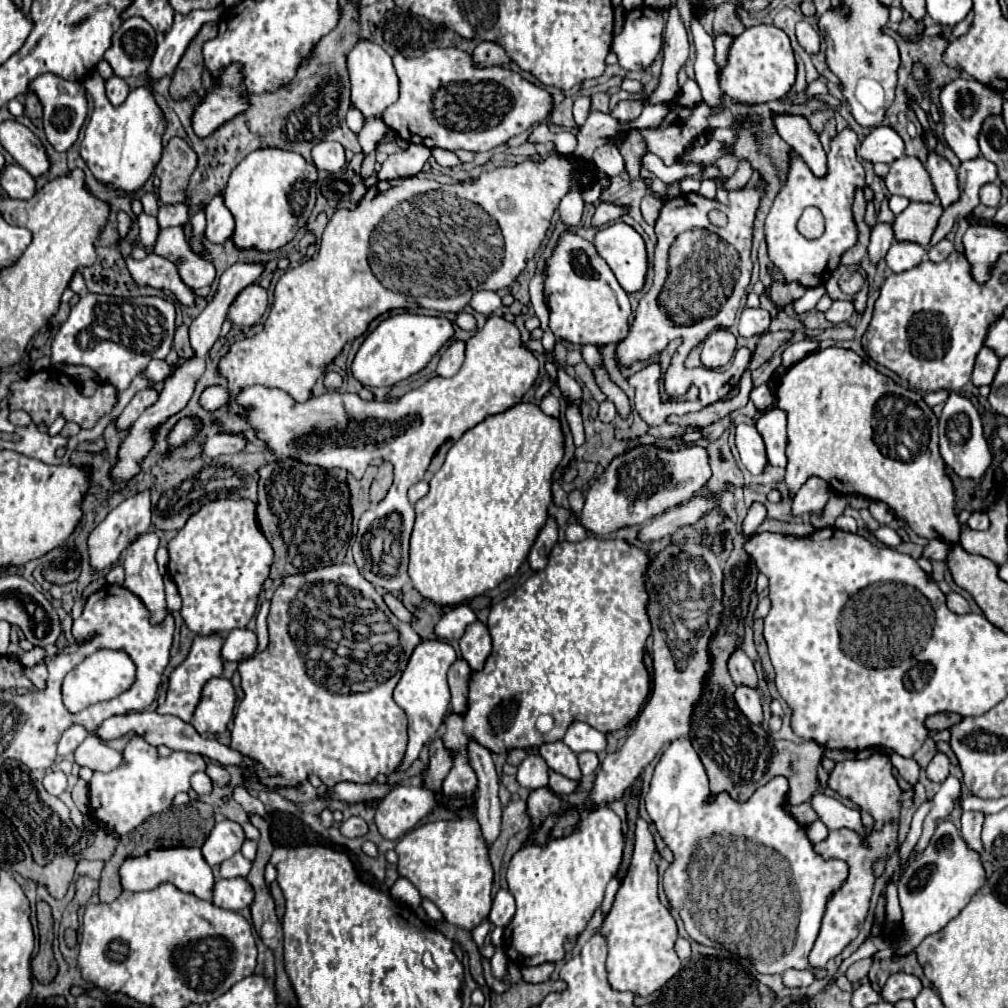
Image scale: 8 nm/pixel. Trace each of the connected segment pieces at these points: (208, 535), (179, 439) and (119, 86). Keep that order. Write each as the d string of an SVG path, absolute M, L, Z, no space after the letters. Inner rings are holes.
M216 499L202 505L186 525L166 543L170 561L168 573L172 575L178 593L182 597L182 619L190 631L198 635L210 633L228 633L236 627L246 627L248 621L256 613L258 595L262 591L264 581L268 579L268 571L274 559L272 545L260 533L256 525L256 507L250 499Z
M192 415L192 417L180 419L174 425L174 429L168 433L168 449L176 449L176 447L190 443L200 431L202 431L202 419L200 417Z
M110 77L106 81L106 97L110 99L110 103L114 107L118 107L118 105L122 105L126 101L128 91L130 91L128 83L124 79L120 79L120 77Z

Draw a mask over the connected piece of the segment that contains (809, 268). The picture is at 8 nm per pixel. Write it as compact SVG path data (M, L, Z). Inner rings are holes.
M842 129L838 131L832 139L830 139L830 151L828 151L828 173L824 177L816 177L810 167L802 161L800 155L792 153L790 155L790 167L788 167L788 173L786 173L786 183L784 183L784 189L780 189L780 193L776 195L774 199L774 205L766 217L766 227L764 227L764 233L766 233L766 243L768 243L768 255L770 255L770 261L772 265L782 273L782 277L786 281L798 281L800 285L804 287L816 287L816 285L822 285L830 275L832 271L838 267L840 263L840 255L850 249L854 243L856 243L856 223L854 223L854 217L852 217L852 201L854 201L854 189L862 187L865 194L865 198L869 201L874 200L874 194L869 189L866 183L864 183L864 167L862 163L858 161L856 157L856 147L858 143L858 137L852 129ZM804 207L818 207L824 215L824 221L826 221L826 231L822 237L818 239L806 239L802 237L802 233L796 229L798 225L798 219L804 211Z

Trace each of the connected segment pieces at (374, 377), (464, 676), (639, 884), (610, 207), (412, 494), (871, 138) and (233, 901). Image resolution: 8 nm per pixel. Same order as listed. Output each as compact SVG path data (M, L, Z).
M398 313L384 319L360 345L354 363L352 375L364 387L392 387L394 383L422 371L428 361L454 337L454 327L444 317L426 317L426 315L410 315Z
M458 657L448 671L448 685L450 685L450 693L452 693L450 705L452 705L452 711L456 711L456 713L464 711L468 677L470 677L470 665L462 657Z
M638 819L630 867L614 897L610 913L600 925L600 933L608 941L606 969L610 985L618 991L632 991L642 997L660 989L680 971L680 959L674 951L678 929L670 911L658 901L658 861L660 855L650 827L644 819Z
M600 203L596 207L596 213L594 213L594 221L592 225L594 227L600 227L604 223L612 223L616 219L620 219L622 215L628 213L628 205L618 205L618 203Z
M418 481L418 483L412 485L412 489L408 491L408 499L410 499L412 503L416 503L416 501L422 499L426 493L428 493L428 483L426 483L426 481Z
M878 125L862 141L858 155L872 163L892 163L904 155L904 141L892 127Z
M220 879L214 885L214 905L222 907L222 909L230 909L230 911L240 911L244 907L248 907L254 899L254 891L252 885L242 879Z

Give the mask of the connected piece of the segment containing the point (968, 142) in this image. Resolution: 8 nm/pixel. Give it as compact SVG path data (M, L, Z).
M958 77L942 89L940 105L942 105L942 119L944 119L944 139L946 139L946 143L950 145L950 149L956 153L956 157L960 161L976 159L980 155L976 137L980 133L982 119L988 113L1002 111L1002 101L1004 101L1004 97L996 95L990 87L986 87L980 81L966 81L966 79Z

